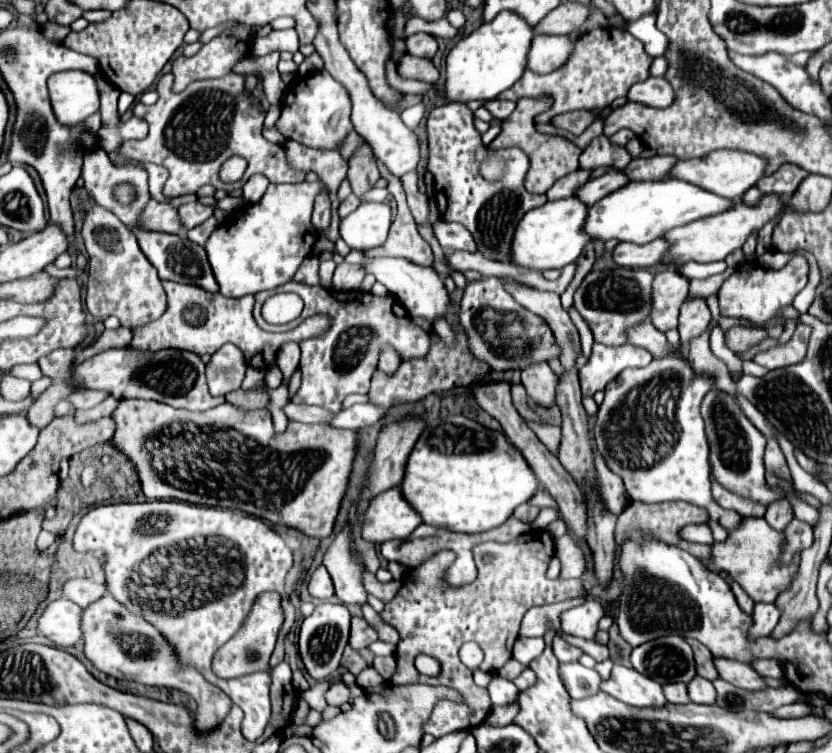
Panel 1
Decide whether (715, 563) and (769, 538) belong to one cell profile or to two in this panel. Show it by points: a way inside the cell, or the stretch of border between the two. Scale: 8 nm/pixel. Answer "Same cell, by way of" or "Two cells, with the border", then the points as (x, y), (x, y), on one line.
Same cell, by way of (742, 561)

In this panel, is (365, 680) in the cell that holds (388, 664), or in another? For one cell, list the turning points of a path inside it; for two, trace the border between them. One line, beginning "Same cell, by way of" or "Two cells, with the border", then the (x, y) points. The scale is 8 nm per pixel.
Two cells, with the border (369, 663), (371, 665), (374, 665), (374, 668), (378, 670), (378, 672), (382, 675), (382, 678), (384, 678), (384, 680), (386, 680), (388, 684)

